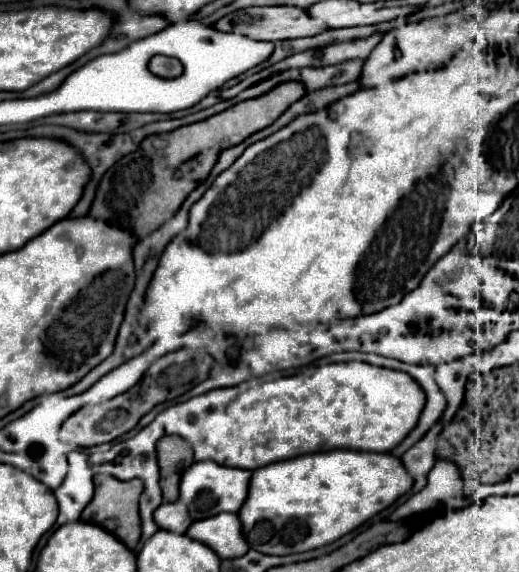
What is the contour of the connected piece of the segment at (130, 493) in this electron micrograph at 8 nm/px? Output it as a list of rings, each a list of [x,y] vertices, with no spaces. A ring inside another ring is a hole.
[[[95,475],[95,495],[91,503],[83,509],[81,519],[101,525],[103,529],[111,531],[115,537],[119,537],[129,549],[135,549],[135,545],[141,539],[141,517],[139,517],[139,495],[143,493],[143,481],[131,479],[131,481],[119,481],[111,475]]]

